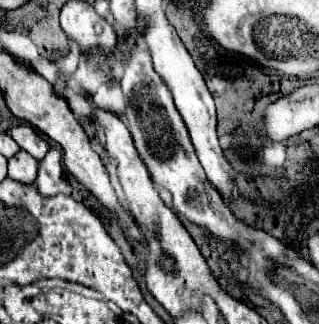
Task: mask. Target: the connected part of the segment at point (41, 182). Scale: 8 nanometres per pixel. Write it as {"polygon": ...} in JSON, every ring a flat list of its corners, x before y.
{"polygon":[[52,148,46,158,40,162,38,168,38,178,36,178,36,188,42,196,52,198,56,194,70,194,72,188,66,180,64,168,62,168,62,156,56,148]]}

